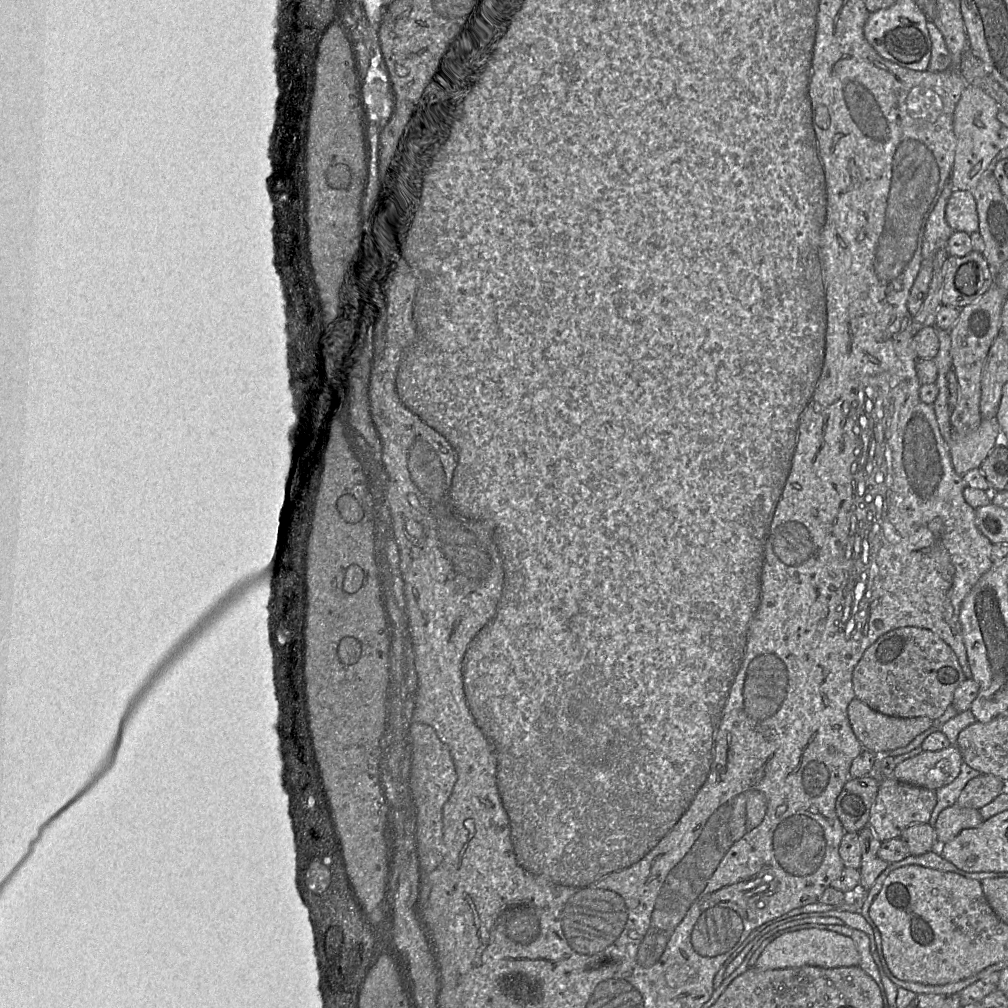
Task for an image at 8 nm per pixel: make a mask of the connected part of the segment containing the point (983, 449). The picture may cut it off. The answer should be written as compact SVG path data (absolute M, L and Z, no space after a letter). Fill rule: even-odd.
M996 418L982 419L979 426L969 434L957 434L953 431L947 447L955 472L963 476L971 469L980 468L992 449L1001 442L1001 429Z

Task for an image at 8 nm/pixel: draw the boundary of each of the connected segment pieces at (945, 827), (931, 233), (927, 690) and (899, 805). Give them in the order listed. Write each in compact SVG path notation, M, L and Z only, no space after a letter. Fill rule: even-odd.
M953 805L942 810L934 831L939 846L955 838L961 831L976 828L983 823L979 810Z
M948 182L928 218L923 238L922 260L932 260L935 252L945 246L953 232L945 219L946 205L953 191L951 183Z
M909 626L883 634L865 650L853 671L853 691L857 699L881 714L936 720L951 705L954 691L965 679L958 659L949 645L929 629Z
M887 778L879 782L868 826L880 842L899 838L908 826L928 823L935 805L935 791Z

